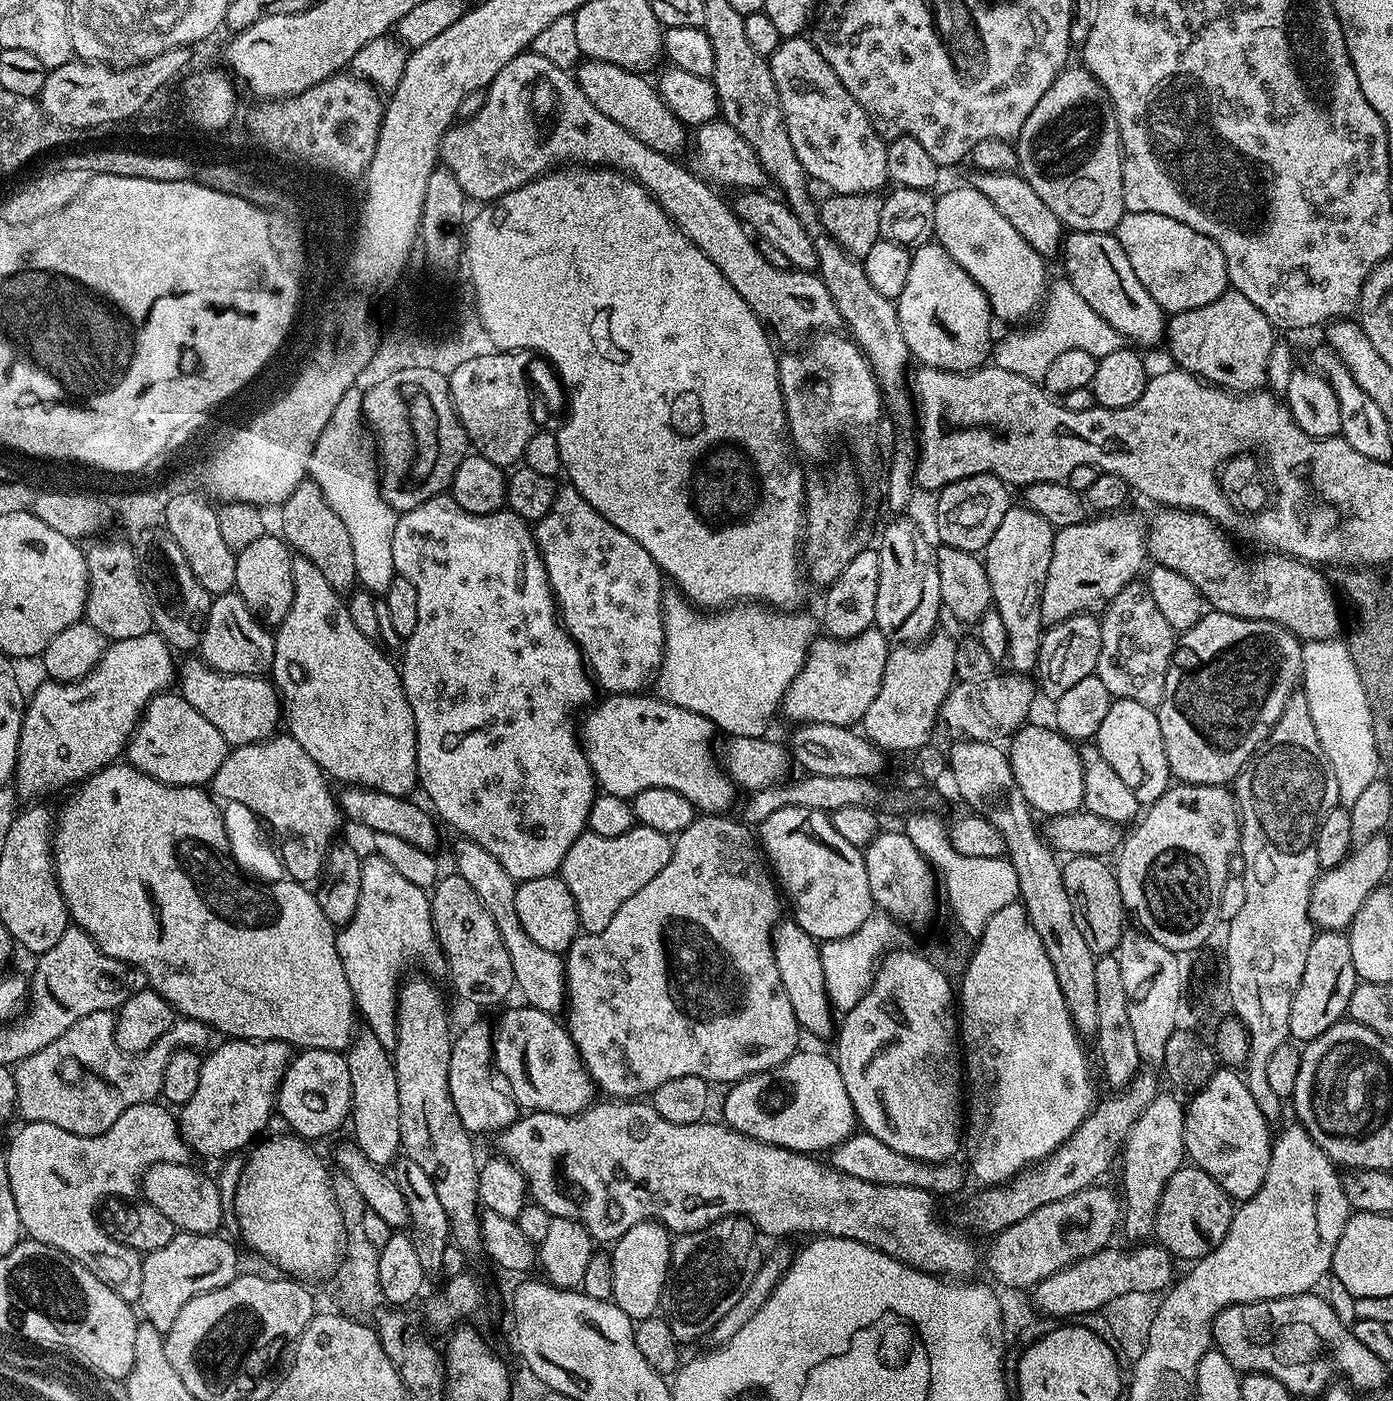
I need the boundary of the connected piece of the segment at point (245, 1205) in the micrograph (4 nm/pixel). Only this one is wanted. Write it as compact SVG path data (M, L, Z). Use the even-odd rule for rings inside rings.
M295 1134L287 1135L261 1139L252 1149L257 1148L249 1155L247 1153L237 1194L234 1195L234 1210L240 1227L239 1239L244 1239L253 1253L276 1263L285 1277L299 1278L304 1282L335 1277L340 1263L345 1260L344 1247L348 1244L349 1229L344 1228L340 1204L332 1193L328 1172L319 1154L312 1149L315 1147Z

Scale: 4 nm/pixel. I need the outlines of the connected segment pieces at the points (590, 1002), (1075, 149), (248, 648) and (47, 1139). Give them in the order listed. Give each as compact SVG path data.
M700 814L697 815L694 822L690 822L690 826L686 826L686 830L682 830L675 837L672 853L670 854L670 862L666 862L666 866L662 866L662 871L656 875L651 882L646 882L646 886L642 886L642 890L638 890L638 894L634 894L634 898L630 898L617 910L614 918L610 918L606 930L601 932L590 932L587 934L577 935L573 944L568 947L566 955L563 957L564 962L564 979L566 981L566 1027L572 1035L572 1040L576 1043L576 1049L580 1052L582 1062L586 1066L586 1070L592 1075L592 1081L601 1093L604 1092L605 1097L615 1098L617 1101L631 1100L640 1098L645 1094L651 1094L656 1091L658 1086L662 1086L662 1082L670 1082L670 1078L686 1078L693 1076L694 1078L702 1078L708 1081L709 1085L724 1084L723 1086L731 1086L737 1080L744 1080L747 1076L753 1076L759 1072L768 1072L771 1068L776 1068L782 1062L786 1062L801 1047L800 1036L802 1037L802 1029L800 1023L794 1018L794 1006L790 1006L790 998L786 998L786 990L782 986L782 978L778 974L778 962L774 962L774 946L772 945L772 931L776 928L778 921L781 919L780 900L777 885L774 883L773 877L770 875L769 865L766 863L765 857L762 855L761 849L758 847L757 837L754 835L753 829L747 823L741 822L739 819L731 820L728 814Z
M1083 66L1072 67L1065 67L1057 74L1050 90L1038 98L1034 110L1030 110L1030 118L1026 118L1022 130L1015 136L1018 172L1030 186L1034 186L1038 198L1054 210L1065 229L1111 233L1126 211L1122 190L1124 153L1120 146L1116 111L1098 78L1091 76Z
M225 594L215 597L212 601L208 617L204 623L204 633L200 639L198 652L204 663L216 672L224 672L228 676L258 676L271 669L274 662L275 641L275 635L256 619L256 616L248 609L241 596Z
M153 1102L150 1104L139 1104L138 1106L130 1106L130 1110L126 1110L126 1114L122 1114L122 1118L118 1118L118 1122L114 1122L114 1126L110 1126L110 1130L106 1130L100 1136L79 1136L78 1134L70 1134L70 1130L62 1130L62 1126L54 1126L50 1122L28 1122L23 1126L24 1129L6 1145L8 1153L8 1177L10 1178L10 1190L14 1194L14 1206L18 1206L18 1218L20 1219L20 1227L31 1239L54 1246L58 1250L62 1250L70 1258L74 1258L79 1264L84 1264L94 1273L99 1273L100 1268L132 1268L139 1269L142 1263L141 1253L135 1252L133 1248L128 1248L120 1243L115 1236L109 1234L96 1221L96 1212L92 1207L99 1200L104 1200L107 1196L120 1196L116 1198L132 1198L132 1196L141 1191L142 1184L138 1179L143 1177L144 1169L154 1166L155 1164L186 1164L190 1160L190 1149L184 1143L184 1139L180 1134L180 1126L175 1115L171 1116L167 1112L169 1109L163 1103Z

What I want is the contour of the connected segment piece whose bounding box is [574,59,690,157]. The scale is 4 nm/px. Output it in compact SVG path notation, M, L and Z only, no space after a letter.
M585 59L583 63L584 65L574 72L576 85L580 87L582 94L586 94L586 98L590 98L590 102L594 102L598 110L602 110L602 114L606 114L606 118L618 122L618 126L634 134L638 142L646 142L646 146L662 154L671 157L680 154L676 152L683 150L687 140L689 143L689 129L673 114L670 106L666 106L653 81L651 84L650 81L644 80L648 78L641 73L631 72L629 68L622 66L614 66L610 62Z

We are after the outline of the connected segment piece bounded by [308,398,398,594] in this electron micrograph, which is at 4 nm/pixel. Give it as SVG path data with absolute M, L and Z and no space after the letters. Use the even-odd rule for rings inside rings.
M352 399L338 402L334 414L330 414L330 422L326 422L312 451L308 470L310 479L322 490L326 502L330 502L330 510L342 518L350 533L357 581L367 591L383 594L397 576L394 566L394 526L398 513L382 495L378 460L362 423L362 404L359 399Z

